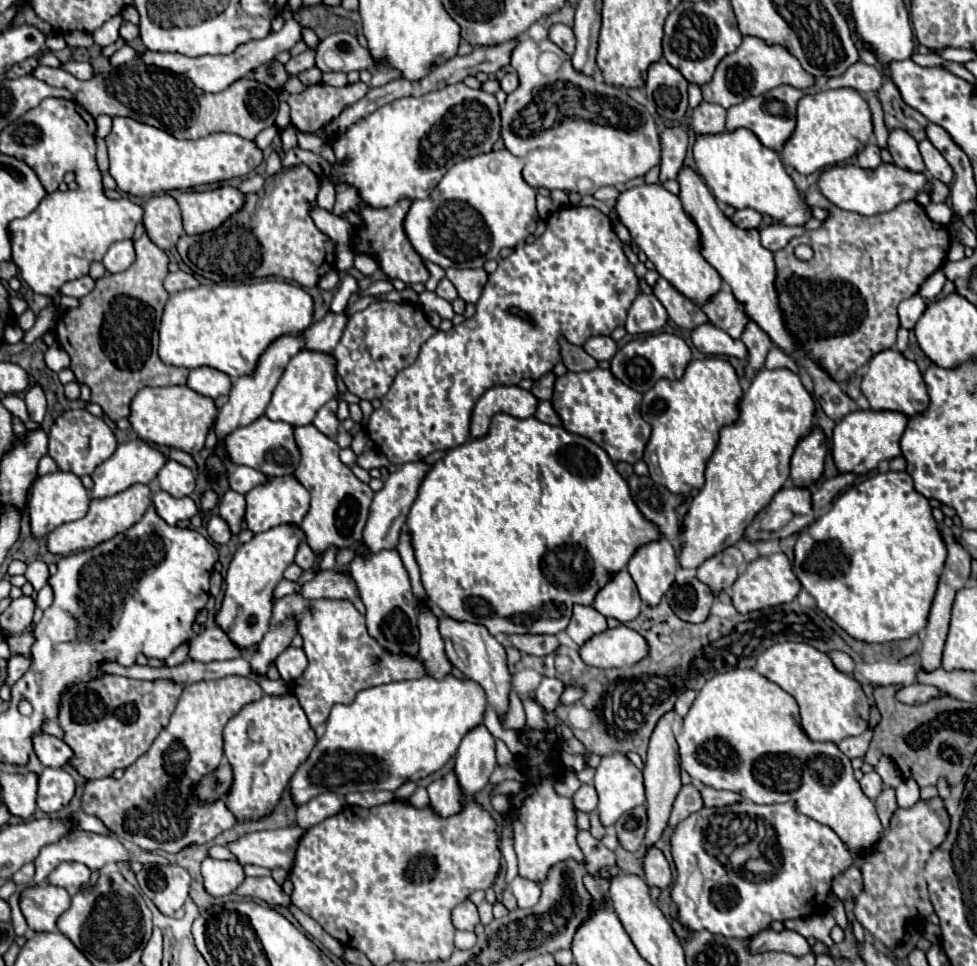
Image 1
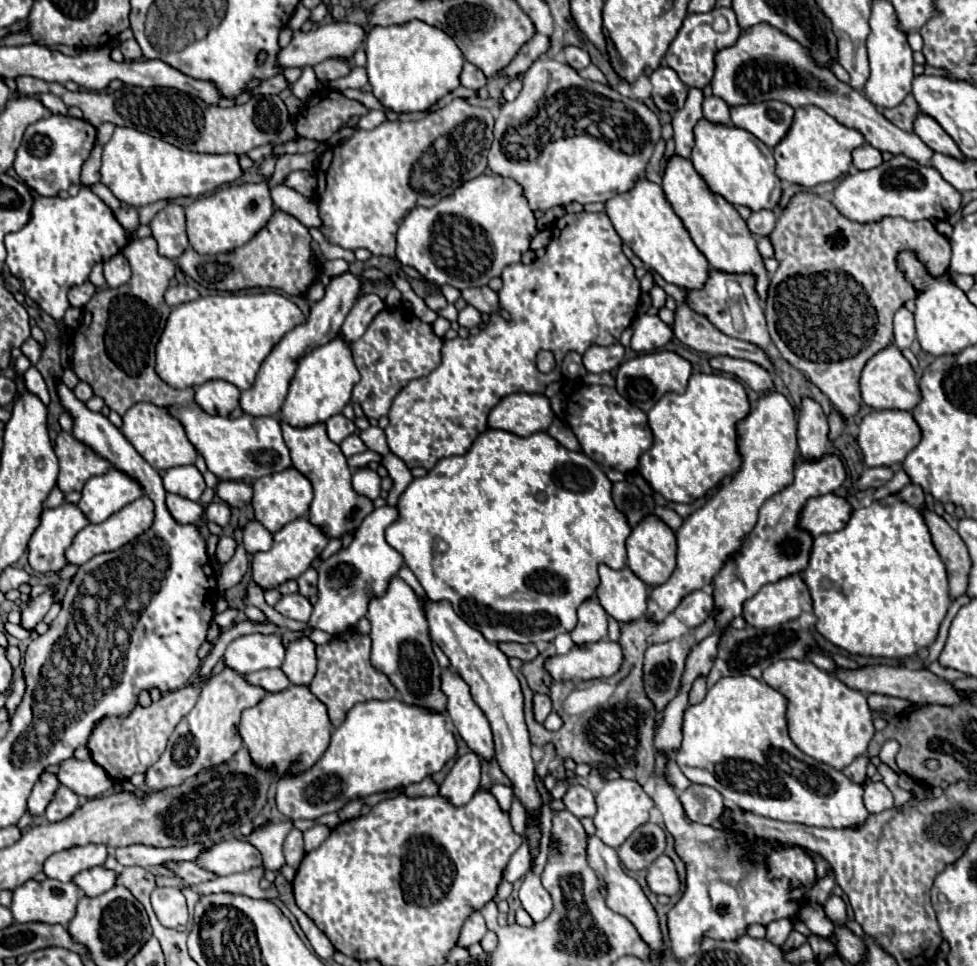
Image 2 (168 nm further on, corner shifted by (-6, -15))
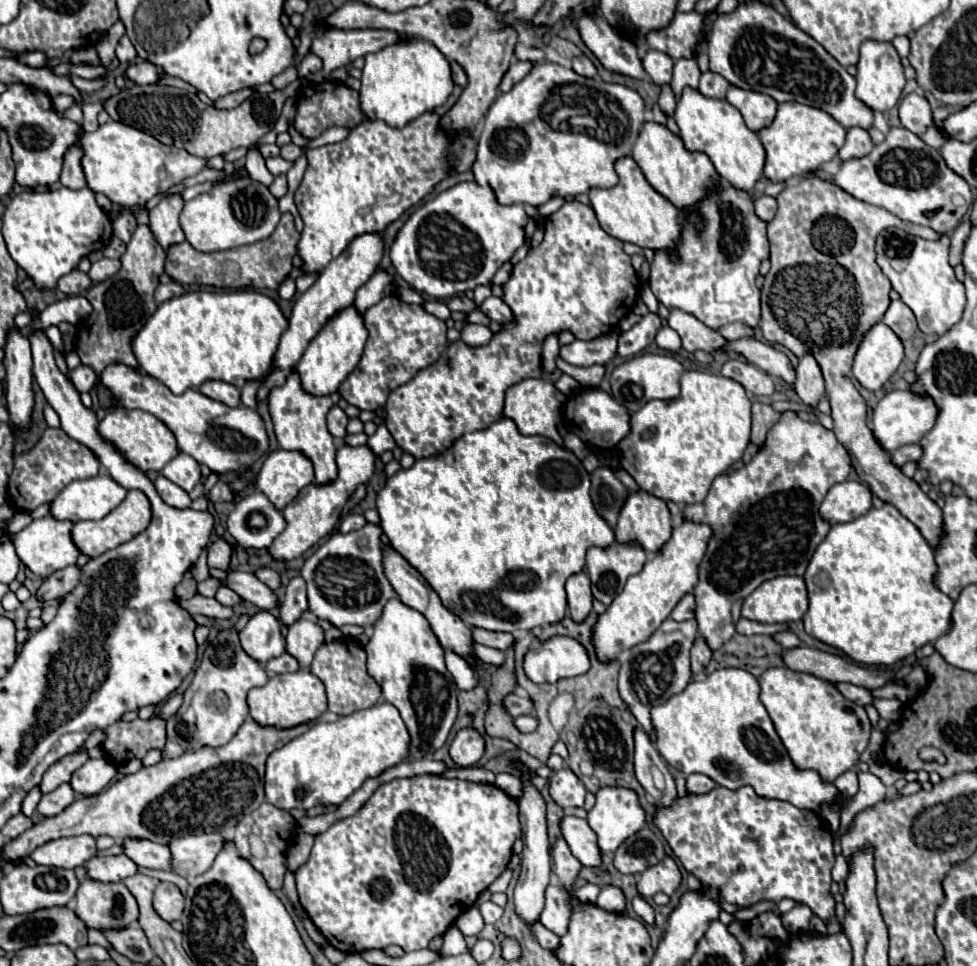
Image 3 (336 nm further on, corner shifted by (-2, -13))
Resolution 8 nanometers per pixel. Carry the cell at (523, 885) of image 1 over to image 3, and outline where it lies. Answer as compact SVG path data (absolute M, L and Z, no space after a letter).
M547 886L541 924L557 936L565 936L571 912L571 894L567 890L561 890L559 886Z

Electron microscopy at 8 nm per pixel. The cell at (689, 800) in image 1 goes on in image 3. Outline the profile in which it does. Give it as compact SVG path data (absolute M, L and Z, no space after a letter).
M689 774L687 776L687 792L693 792L693 794L705 794L707 790L713 790L717 784L707 778L705 774Z

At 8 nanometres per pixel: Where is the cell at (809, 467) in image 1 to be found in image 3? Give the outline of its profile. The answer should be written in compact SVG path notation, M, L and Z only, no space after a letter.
M803 354L799 358L795 392L809 406L817 406L817 402L821 400L821 396L825 392L825 380L821 374L821 368L811 354Z

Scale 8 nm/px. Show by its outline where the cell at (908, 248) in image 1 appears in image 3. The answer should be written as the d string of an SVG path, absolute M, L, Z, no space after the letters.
M807 176L795 180L797 184L789 184L779 196L779 208L775 218L767 224L767 234L771 242L771 270L765 276L765 286L761 290L761 332L763 338L771 344L781 344L789 348L797 358L803 354L813 354L823 370L825 378L825 390L829 394L831 402L831 418L835 422L835 436L837 440L847 448L853 468L857 470L859 478L871 488L875 496L885 500L887 504L893 504L899 508L899 512L911 520L923 538L935 546L941 538L941 508L919 488L919 484L911 478L907 478L897 464L891 460L891 452L885 450L879 440L873 436L873 430L867 424L867 408L863 396L857 392L857 388L851 382L851 362L855 356L855 350L859 346L859 338L883 318L887 306L889 306L889 292L891 282L885 278L885 274L879 270L875 262L875 238L879 230L885 230L887 226L899 226L907 230L909 234L935 240L939 234L931 230L929 226L905 222L891 214L885 208L861 202L841 190L837 184L821 180L817 176Z

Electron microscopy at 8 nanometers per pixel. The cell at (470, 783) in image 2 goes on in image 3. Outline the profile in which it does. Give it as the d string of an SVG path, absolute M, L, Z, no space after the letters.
M463 728L457 732L457 736L451 742L451 758L467 768L475 764L485 752L485 738L475 728Z

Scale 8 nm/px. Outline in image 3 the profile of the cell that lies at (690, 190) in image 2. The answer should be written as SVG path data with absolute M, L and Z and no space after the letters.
M645 122L637 142L633 146L633 160L643 170L649 184L663 194L671 204L675 204L679 210L689 206L693 208L699 200L703 200L719 182L719 176L715 172L715 166L703 152L689 152L683 144L683 140L673 134L667 126L657 122Z

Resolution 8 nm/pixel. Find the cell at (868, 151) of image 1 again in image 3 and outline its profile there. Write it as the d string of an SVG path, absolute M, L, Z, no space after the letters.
M855 126L855 128L849 128L847 130L847 136L845 136L845 144L839 148L839 158L841 160L847 160L847 158L863 158L863 154L869 154L871 152L871 138L869 138L869 132Z

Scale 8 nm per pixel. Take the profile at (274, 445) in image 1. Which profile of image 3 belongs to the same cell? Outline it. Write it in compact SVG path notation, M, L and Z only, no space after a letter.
M121 362L109 364L101 372L97 384L101 384L109 392L115 408L139 408L161 420L173 432L179 452L189 454L199 464L205 464L217 474L235 472L239 466L255 464L269 452L269 436L265 430L265 422L251 408L229 408L217 400L207 398L199 390L187 390L175 396L171 394L171 390L167 390L165 384L155 380L153 376Z

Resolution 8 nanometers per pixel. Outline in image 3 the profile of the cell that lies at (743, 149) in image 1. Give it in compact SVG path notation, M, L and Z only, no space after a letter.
M685 86L675 108L675 122L679 126L679 136L683 138L687 150L699 150L709 156L715 170L731 186L751 192L755 182L763 174L765 150L759 136L747 128L741 112L721 98L707 98L699 90Z

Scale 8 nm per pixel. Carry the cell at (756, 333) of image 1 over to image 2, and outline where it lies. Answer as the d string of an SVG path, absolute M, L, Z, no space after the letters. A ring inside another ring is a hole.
M711 270L711 276L707 280L707 288L703 288L699 292L687 292L687 294L689 294L687 304L695 312L709 318L711 324L715 324L717 328L723 328L727 336L751 342L751 344L759 346L763 352L769 352L771 338L769 338L769 332L767 332L763 308L759 304L759 298L755 296L755 280L751 280L751 276L727 276L725 272ZM733 308L737 308L741 312L741 318L743 318L741 328L737 328L735 322L733 322Z

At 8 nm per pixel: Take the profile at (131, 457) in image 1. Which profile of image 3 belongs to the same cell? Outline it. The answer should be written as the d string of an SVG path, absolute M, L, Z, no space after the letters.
M97 474L87 480L67 484L53 500L49 514L57 520L101 520L123 498L127 490L119 486L109 474Z

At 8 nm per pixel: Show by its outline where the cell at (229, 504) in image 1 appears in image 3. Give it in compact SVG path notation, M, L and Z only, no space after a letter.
M207 578L207 580L197 584L197 592L201 596L215 596L217 590L219 590L219 580L217 578Z

